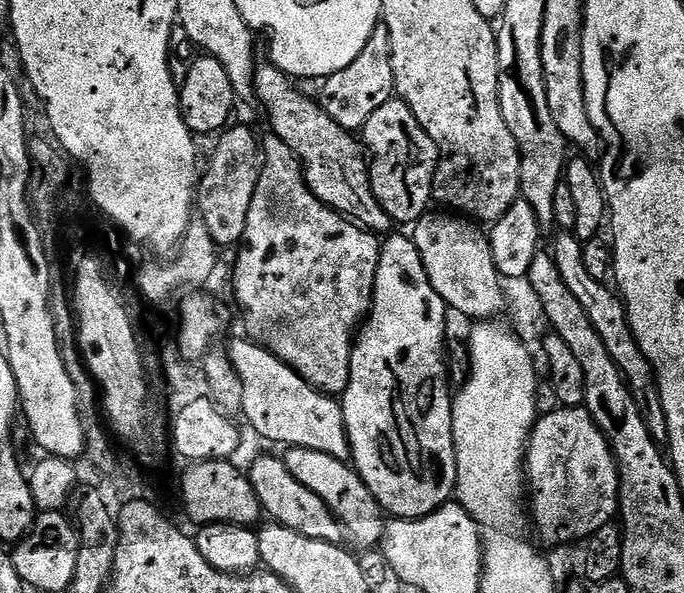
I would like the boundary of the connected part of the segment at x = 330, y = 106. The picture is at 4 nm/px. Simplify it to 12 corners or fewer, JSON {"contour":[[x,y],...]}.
{"contour":[[392,39],[370,42],[323,81],[320,107],[359,133],[396,91]]}

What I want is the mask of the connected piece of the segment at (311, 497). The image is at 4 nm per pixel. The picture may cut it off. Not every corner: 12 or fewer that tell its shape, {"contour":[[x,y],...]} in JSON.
{"contour":[[279,455],[247,469],[275,523],[340,544],[346,529]]}

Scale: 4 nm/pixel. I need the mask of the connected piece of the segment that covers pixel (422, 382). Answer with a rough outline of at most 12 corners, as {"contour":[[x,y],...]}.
{"contour":[[414,240],[380,249],[342,394],[389,517],[456,491],[450,308]]}

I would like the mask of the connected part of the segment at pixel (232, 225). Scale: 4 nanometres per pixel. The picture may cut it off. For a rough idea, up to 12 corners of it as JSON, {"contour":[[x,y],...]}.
{"contour":[[219,133],[195,207],[221,249],[246,234],[262,144]]}

